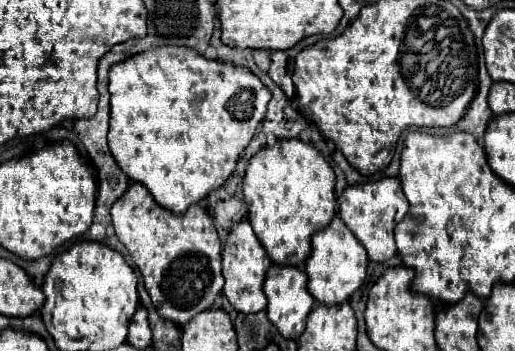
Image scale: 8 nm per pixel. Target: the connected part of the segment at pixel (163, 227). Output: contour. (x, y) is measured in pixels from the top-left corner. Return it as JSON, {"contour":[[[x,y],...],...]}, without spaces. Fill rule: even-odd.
{"contour":[[[132,183],[114,203],[112,221],[118,239],[130,251],[144,277],[146,291],[162,317],[176,325],[186,325],[194,315],[214,305],[224,287],[220,263],[222,245],[214,221],[204,207],[190,205],[184,215],[176,215],[160,207],[144,185]]]}

